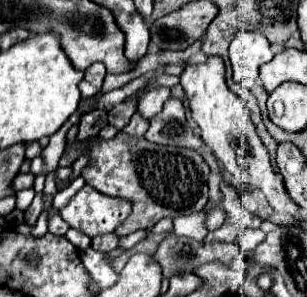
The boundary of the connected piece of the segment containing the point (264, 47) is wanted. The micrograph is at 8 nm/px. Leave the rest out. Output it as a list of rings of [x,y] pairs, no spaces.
[[[239,31],[229,47],[233,63],[233,79],[243,83],[245,79],[257,79],[259,67],[271,61],[273,51],[269,39],[259,31]]]

